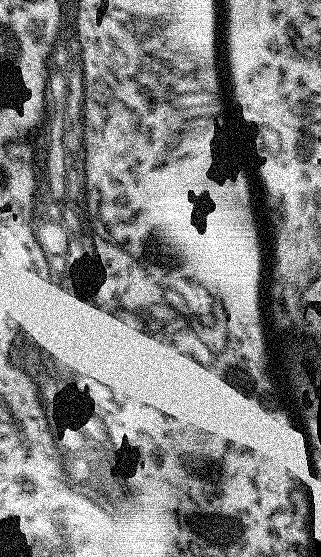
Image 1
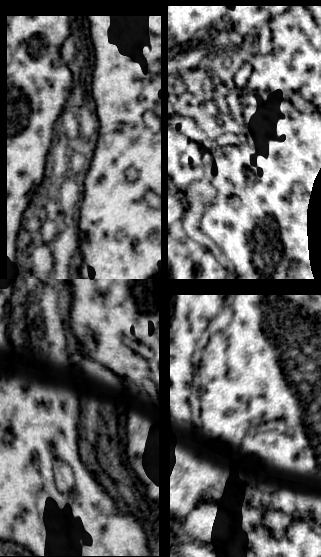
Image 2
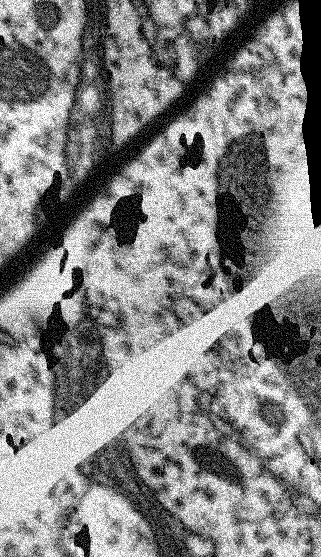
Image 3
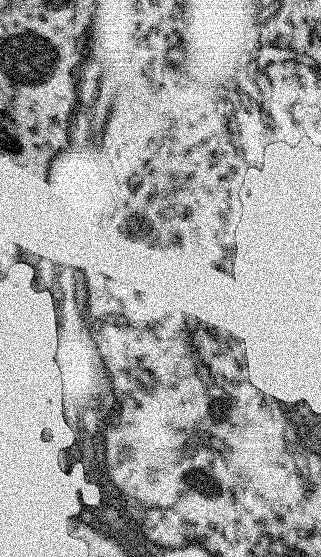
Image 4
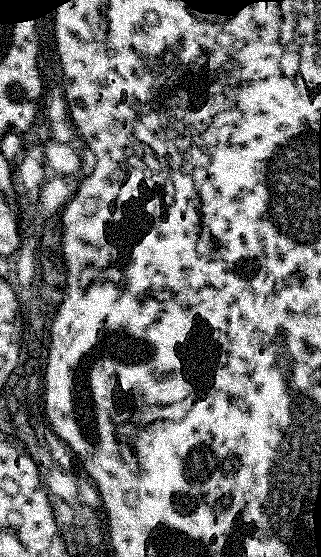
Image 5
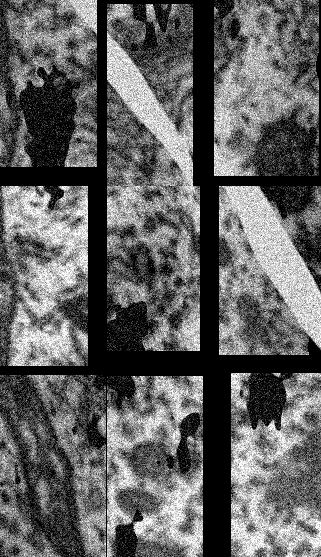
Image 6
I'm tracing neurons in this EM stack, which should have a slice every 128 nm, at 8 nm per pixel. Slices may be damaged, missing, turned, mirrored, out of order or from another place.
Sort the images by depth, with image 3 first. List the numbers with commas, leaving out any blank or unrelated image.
3, 4, 2, 1, 6, 5

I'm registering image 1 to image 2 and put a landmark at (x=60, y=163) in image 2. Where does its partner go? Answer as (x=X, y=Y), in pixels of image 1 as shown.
(x=63, y=113)

